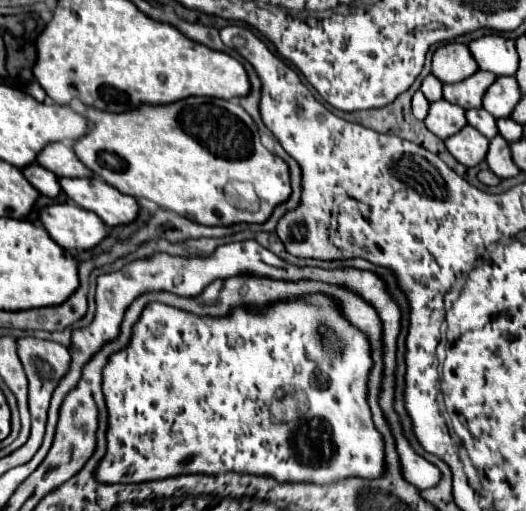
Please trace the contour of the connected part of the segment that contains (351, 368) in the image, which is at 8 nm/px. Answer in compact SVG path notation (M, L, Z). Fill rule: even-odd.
M311 294L288 302L277 302L258 312L237 308L235 314L227 318L227 322L215 322L215 318L195 318L193 314L183 314L183 310L163 306L159 302L155 306L147 306L143 318L139 318L139 326L135 326L135 334L131 336L127 350L113 354L103 370L103 392L109 404L109 452L105 454L103 462L97 468L99 482L131 484L131 482L147 482L147 480L159 480L179 474L221 474L221 472L267 474L281 482L315 482L315 484L327 484L349 476L361 476L361 478L379 476L383 472L383 464L381 466L377 464L379 460L383 462L383 438L375 430L367 406L367 374L373 364L369 340L363 332L351 326L339 314L337 304L337 300L326 294Z

